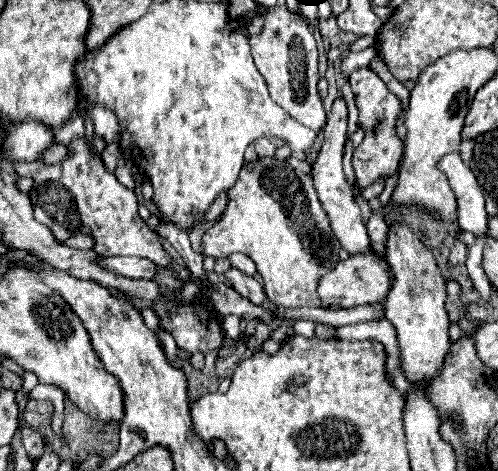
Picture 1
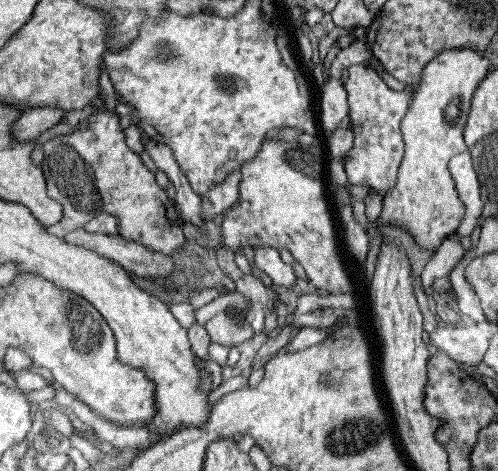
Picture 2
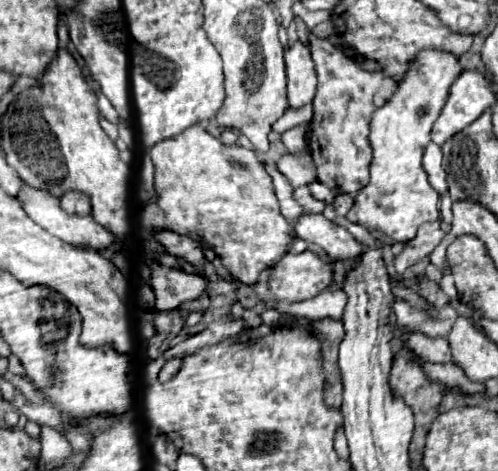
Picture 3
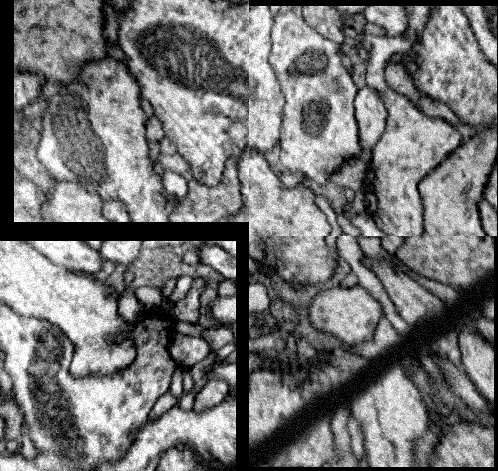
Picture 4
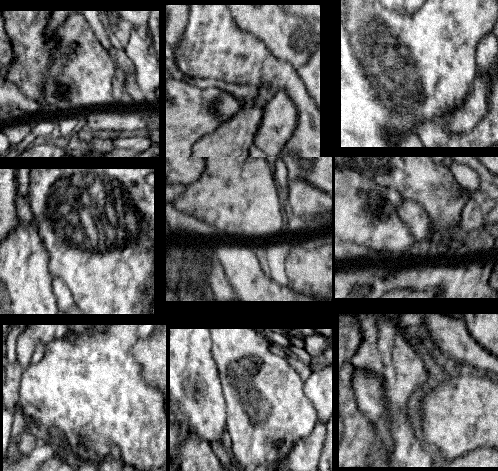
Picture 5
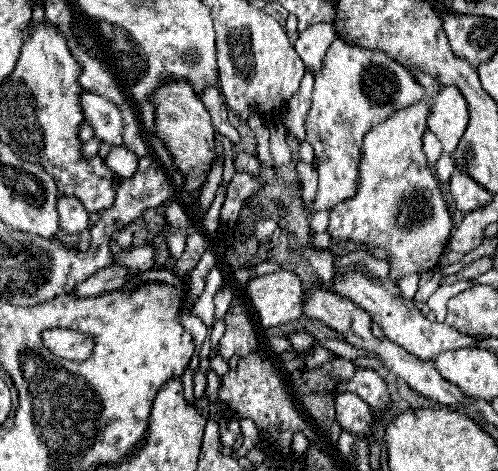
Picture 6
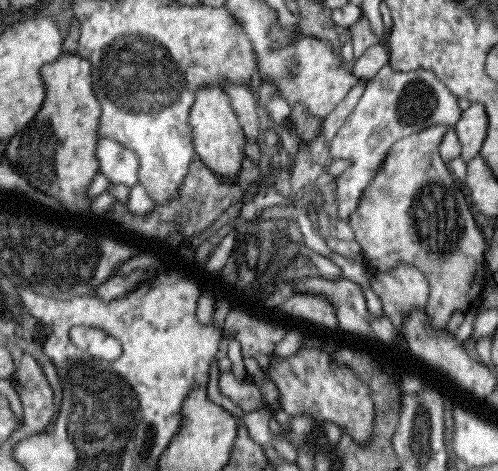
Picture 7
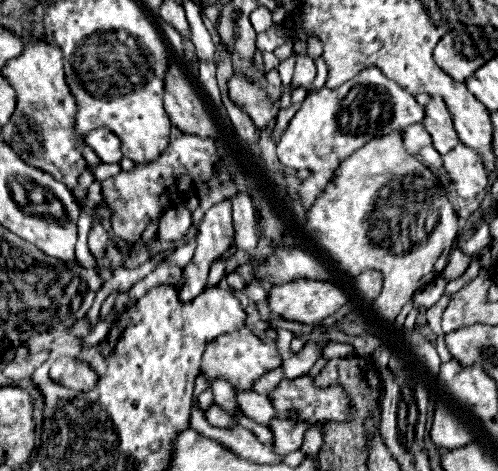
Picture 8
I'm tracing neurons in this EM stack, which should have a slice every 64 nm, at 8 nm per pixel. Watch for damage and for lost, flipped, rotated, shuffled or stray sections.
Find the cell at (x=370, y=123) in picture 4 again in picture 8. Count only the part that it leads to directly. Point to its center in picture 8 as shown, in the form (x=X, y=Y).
(x=305, y=72)

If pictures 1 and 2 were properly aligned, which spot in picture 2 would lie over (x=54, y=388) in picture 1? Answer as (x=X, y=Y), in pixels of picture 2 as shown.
(x=73, y=388)

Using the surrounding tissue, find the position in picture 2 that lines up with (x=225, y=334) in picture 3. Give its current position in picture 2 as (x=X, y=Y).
(x=309, y=340)

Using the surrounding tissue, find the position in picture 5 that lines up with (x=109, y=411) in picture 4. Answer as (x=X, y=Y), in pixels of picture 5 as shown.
(x=433, y=44)

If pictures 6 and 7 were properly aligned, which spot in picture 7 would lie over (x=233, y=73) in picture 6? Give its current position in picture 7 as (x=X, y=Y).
(x=275, y=91)

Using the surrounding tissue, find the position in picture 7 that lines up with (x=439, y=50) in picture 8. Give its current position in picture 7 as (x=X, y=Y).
(x=491, y=63)

